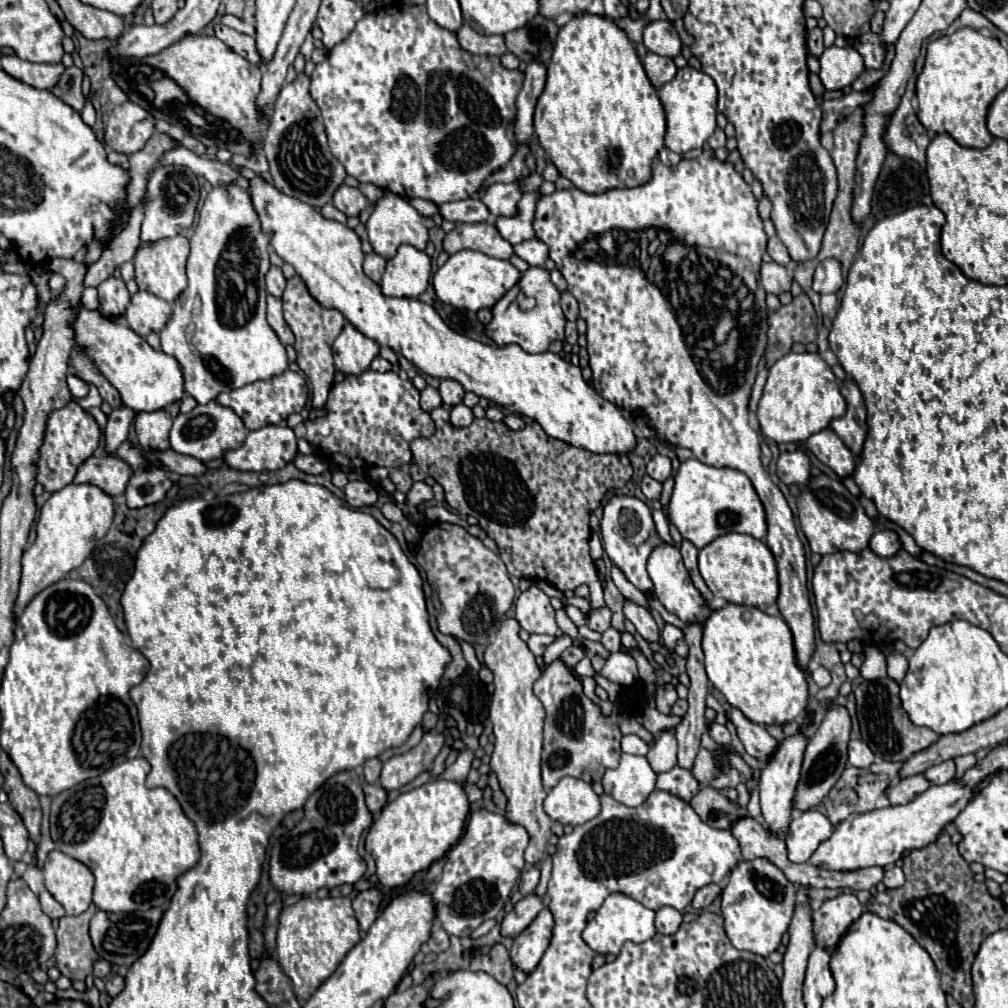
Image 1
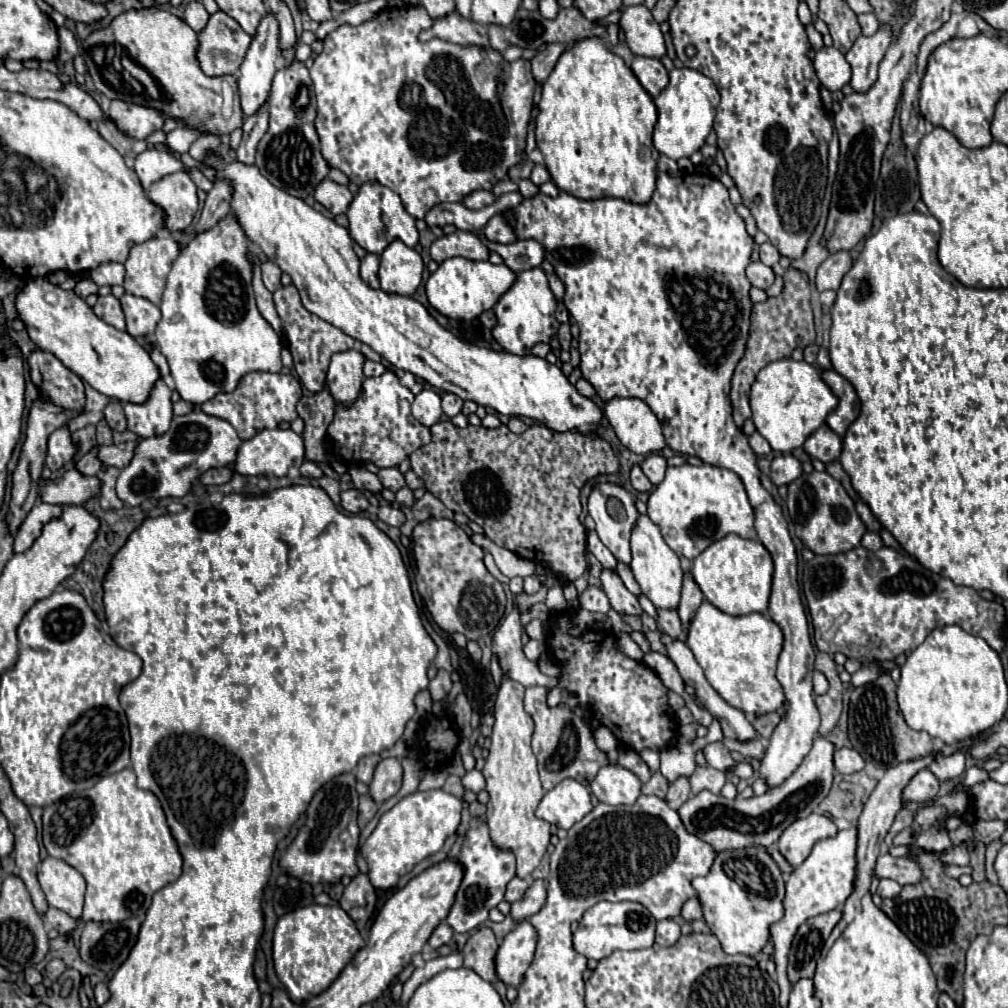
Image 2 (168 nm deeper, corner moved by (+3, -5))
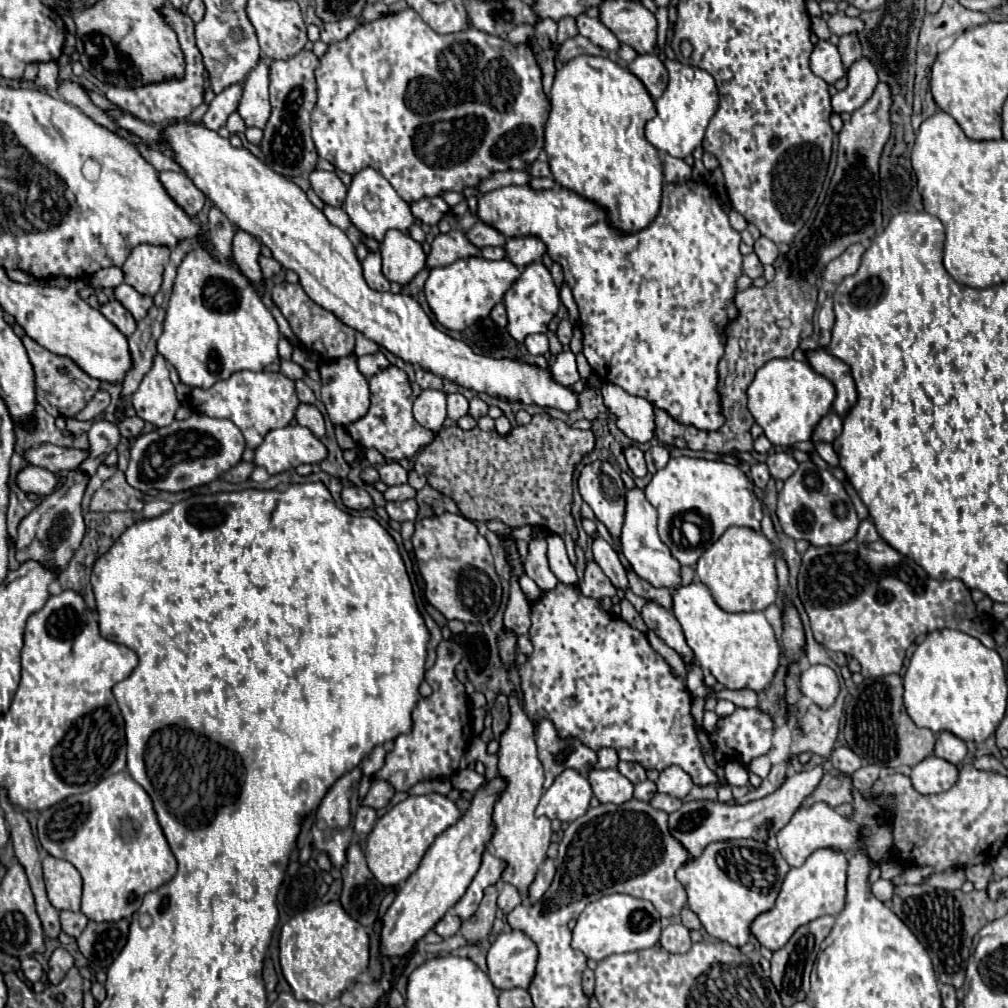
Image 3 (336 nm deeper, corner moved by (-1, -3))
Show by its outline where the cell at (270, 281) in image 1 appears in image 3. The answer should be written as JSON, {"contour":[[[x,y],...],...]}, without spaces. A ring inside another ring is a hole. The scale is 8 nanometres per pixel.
{"contour":[[[261,256],[261,258],[259,258],[259,264],[261,264],[261,270],[263,270],[263,276],[269,278],[269,280],[281,272],[281,264],[279,264],[275,258],[265,258],[265,256]]]}

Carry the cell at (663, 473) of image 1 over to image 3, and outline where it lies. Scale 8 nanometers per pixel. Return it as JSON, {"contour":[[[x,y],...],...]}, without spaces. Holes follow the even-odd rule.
{"contour":[[[655,444],[645,452],[645,460],[647,460],[647,468],[651,474],[659,472],[661,468],[667,466],[669,462],[669,450],[663,444]]]}

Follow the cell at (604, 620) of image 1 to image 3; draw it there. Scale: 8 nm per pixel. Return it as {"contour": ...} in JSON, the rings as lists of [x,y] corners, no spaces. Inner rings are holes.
{"contour":[[[587,562],[585,578],[581,582],[581,592],[583,592],[583,596],[595,598],[595,600],[601,600],[605,596],[613,598],[617,594],[611,580],[607,580],[607,576],[601,572],[601,568],[595,562]]]}

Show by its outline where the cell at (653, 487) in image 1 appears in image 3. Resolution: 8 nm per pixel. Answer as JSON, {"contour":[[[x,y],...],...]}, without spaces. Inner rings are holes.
{"contour":[[[635,446],[627,448],[627,450],[625,450],[625,458],[627,458],[627,464],[629,464],[629,468],[631,468],[633,476],[637,476],[637,478],[647,476],[647,464],[645,464],[645,456],[643,456],[643,452],[641,452],[639,448],[635,448]]]}

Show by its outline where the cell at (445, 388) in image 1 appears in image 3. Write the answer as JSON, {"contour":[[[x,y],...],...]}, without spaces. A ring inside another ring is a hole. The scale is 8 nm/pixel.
{"contour":[[[449,394],[447,396],[447,416],[451,420],[459,420],[469,410],[469,402],[463,394]]]}

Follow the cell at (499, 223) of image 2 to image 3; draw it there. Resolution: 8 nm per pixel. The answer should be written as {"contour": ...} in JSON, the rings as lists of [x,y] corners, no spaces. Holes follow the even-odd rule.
{"contour":[[[477,220],[475,226],[467,232],[467,238],[469,238],[477,248],[483,248],[483,246],[503,246],[505,240],[507,240],[499,230],[491,228],[489,224],[485,224],[485,222],[481,222],[481,220]]]}

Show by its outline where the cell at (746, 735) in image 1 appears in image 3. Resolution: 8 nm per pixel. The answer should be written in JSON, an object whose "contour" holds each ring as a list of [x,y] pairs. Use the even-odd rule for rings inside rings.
{"contour":[[[647,602],[641,616],[643,616],[643,622],[647,624],[649,630],[653,630],[663,642],[667,642],[667,646],[671,646],[675,652],[679,652],[683,662],[697,664],[695,654],[687,646],[683,630],[679,628],[679,622],[675,620],[675,616],[671,612],[667,612],[665,608],[659,608],[659,604]]]}

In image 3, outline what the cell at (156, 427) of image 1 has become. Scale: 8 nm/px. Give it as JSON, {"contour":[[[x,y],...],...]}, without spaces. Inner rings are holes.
{"contour":[[[155,356],[155,364],[153,368],[145,374],[143,382],[139,384],[139,388],[135,390],[135,394],[131,396],[131,404],[137,412],[137,416],[145,422],[149,422],[151,426],[155,428],[163,428],[163,426],[169,426],[175,418],[175,412],[179,408],[179,400],[175,396],[175,388],[173,388],[173,382],[169,380],[169,370],[167,370],[167,364],[165,364],[165,358],[163,356]]]}

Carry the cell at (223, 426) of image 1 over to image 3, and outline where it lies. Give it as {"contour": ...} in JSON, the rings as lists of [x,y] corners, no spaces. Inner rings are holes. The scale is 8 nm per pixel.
{"contour":[[[195,412],[187,420],[173,420],[165,428],[141,434],[131,446],[131,458],[129,468],[125,470],[125,478],[129,486],[143,494],[147,494],[149,490],[183,492],[215,480],[219,474],[241,460],[243,450],[243,434],[231,420],[211,418]]]}

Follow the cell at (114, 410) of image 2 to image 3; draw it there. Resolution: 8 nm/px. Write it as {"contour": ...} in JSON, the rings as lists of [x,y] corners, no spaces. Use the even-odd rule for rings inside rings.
{"contour":[[[125,416],[121,422],[119,422],[119,432],[121,432],[121,436],[125,436],[125,438],[135,438],[135,436],[139,436],[141,434],[141,428],[143,428],[143,420],[141,418],[137,418],[137,416]]]}

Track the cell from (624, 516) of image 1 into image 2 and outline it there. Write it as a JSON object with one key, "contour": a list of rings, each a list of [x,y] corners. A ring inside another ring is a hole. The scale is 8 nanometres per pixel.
{"contour":[[[605,482],[605,484],[597,484],[591,494],[589,494],[589,500],[587,500],[587,510],[589,510],[589,516],[595,520],[597,524],[597,534],[601,538],[601,542],[613,552],[613,556],[625,564],[631,562],[631,550],[629,550],[629,536],[631,536],[631,530],[635,526],[635,520],[639,516],[637,508],[635,508],[635,500],[633,496],[621,488],[619,484],[611,484],[611,482]]]}

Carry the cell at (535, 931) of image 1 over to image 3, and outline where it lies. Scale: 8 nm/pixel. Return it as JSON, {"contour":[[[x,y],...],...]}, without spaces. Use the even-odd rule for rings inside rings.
{"contour":[[[521,930],[499,934],[487,952],[489,978],[499,990],[527,988],[535,974],[535,962],[537,946]]]}

